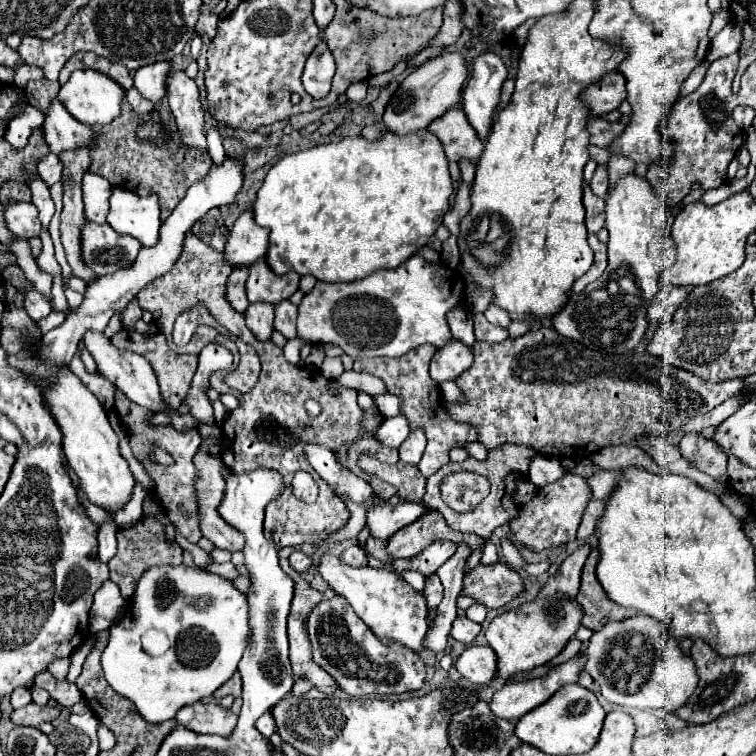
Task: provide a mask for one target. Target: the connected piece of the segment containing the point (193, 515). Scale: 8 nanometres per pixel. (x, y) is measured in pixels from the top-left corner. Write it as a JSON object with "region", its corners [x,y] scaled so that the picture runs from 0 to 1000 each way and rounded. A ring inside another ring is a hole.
{"region":[[[156,521],[156,548],[159,556],[164,561],[164,566],[172,574],[172,590],[177,595],[177,603],[190,614],[193,624],[198,627],[198,632],[204,635],[204,656],[212,661],[212,669],[217,672],[222,688],[235,698],[235,704],[254,720],[259,720],[267,712],[265,704],[265,688],[262,688],[262,656],[259,656],[259,616],[254,614],[254,603],[259,601],[262,590],[265,590],[265,577],[262,569],[254,569],[251,574],[230,574],[230,569],[220,566],[198,566],[193,563],[193,550],[198,550],[196,542],[188,542],[185,537],[177,537],[169,526],[161,526],[161,521]],[[198,590],[209,590],[214,595],[220,595],[228,606],[230,614],[228,616],[214,616],[204,608],[198,608]]]}

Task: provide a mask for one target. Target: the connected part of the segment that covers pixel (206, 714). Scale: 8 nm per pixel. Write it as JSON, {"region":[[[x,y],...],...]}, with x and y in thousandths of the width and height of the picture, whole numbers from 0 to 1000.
{"region":[[[270,929],[246,931],[233,944],[235,958],[265,971],[288,971],[288,974],[304,974],[312,963],[312,950],[315,947],[310,942],[288,931]]]}

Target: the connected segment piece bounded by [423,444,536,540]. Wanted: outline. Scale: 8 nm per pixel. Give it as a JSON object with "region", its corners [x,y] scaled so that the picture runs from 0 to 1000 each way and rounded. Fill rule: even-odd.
{"region":[[[661,590],[659,595],[648,595],[646,598],[646,608],[643,611],[630,611],[627,606],[622,606],[619,611],[597,612],[597,622],[582,620],[575,627],[565,632],[563,652],[560,656],[560,664],[566,672],[574,672],[579,677],[587,680],[590,690],[595,693],[598,701],[606,701],[606,704],[627,704],[632,709],[638,709],[640,714],[648,712],[648,706],[653,704],[656,696],[661,693],[669,693],[675,685],[683,685],[685,683],[685,669],[680,667],[680,653],[683,653],[683,635],[685,632],[693,632],[696,624],[698,624],[698,614],[704,608],[709,598],[696,593],[696,590]],[[595,624],[630,624],[630,627],[638,627],[648,635],[651,640],[651,648],[648,653],[643,656],[643,661],[635,665],[627,676],[620,679],[604,679],[595,673],[582,659],[582,640],[585,640],[586,632]]]}

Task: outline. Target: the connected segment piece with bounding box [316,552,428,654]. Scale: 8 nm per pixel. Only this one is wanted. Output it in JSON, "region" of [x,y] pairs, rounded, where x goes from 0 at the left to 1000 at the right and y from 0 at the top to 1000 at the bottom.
{"region":[[[429,730],[418,746],[423,762],[434,775],[468,804],[468,810],[487,825],[487,831],[503,847],[519,847],[550,865],[558,865],[561,844],[566,836],[566,799],[558,786],[553,786],[542,772],[537,772],[526,759],[505,751],[466,751],[458,749],[447,735]]]}

